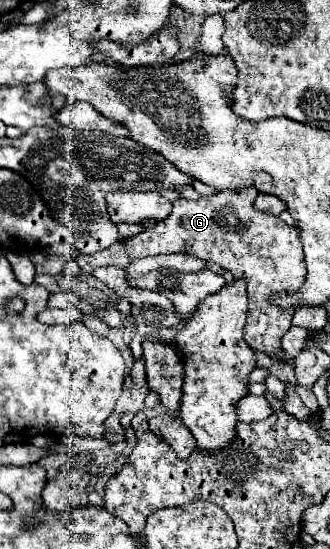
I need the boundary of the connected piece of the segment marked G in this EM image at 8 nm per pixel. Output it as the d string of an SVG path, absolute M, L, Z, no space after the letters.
M247 187L241 191L219 191L215 195L201 197L199 201L179 199L173 203L171 217L157 221L155 227L143 229L139 235L121 239L93 255L79 255L77 265L83 273L93 273L97 267L127 267L135 259L165 253L189 253L199 259L213 261L231 271L235 279L243 279L247 283L249 309L247 325L243 329L245 341L255 351L279 353L279 337L283 337L283 333L291 327L293 309L291 313L287 313L287 309L275 309L269 295L299 289L305 281L305 261L299 245L299 231L283 225L277 217L255 213L255 197L257 191Z

